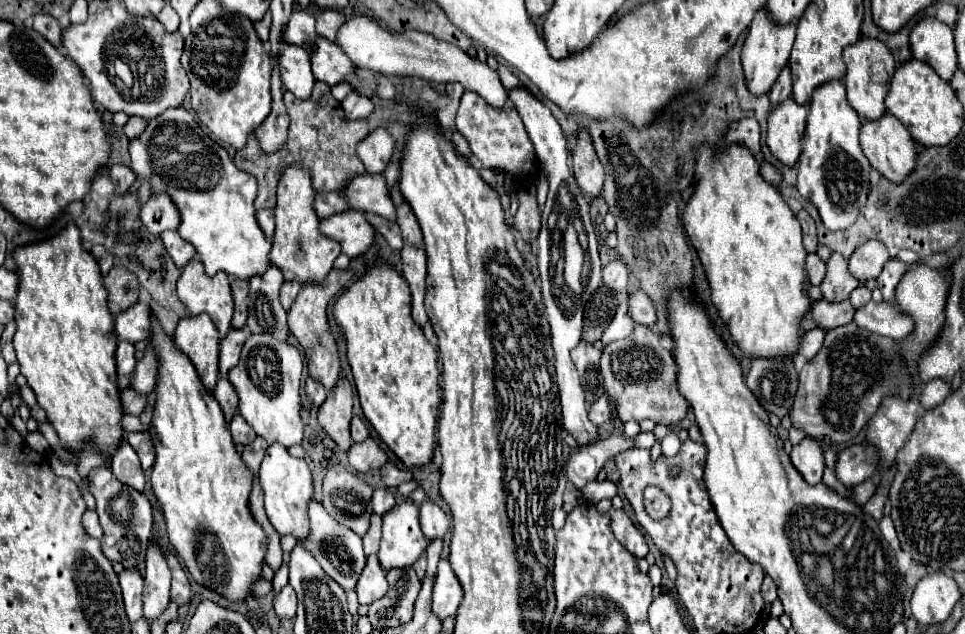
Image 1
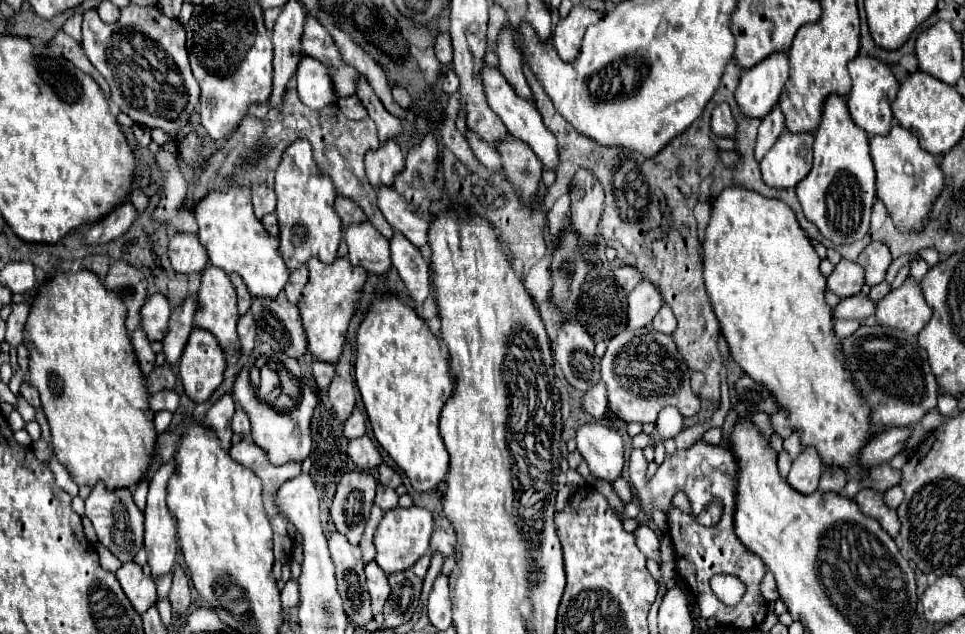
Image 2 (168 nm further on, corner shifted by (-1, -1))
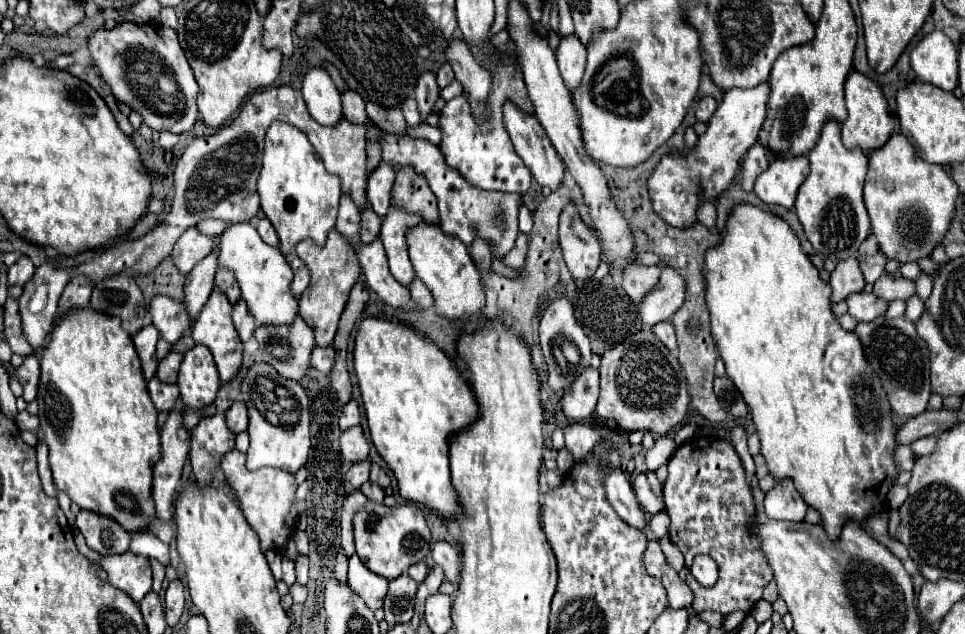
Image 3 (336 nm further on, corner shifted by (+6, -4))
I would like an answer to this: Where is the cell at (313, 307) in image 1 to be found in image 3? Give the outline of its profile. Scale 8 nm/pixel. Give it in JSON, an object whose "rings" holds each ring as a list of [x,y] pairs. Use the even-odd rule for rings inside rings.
{"rings":[[[330,231],[324,247],[316,247],[316,243],[308,241],[308,239],[300,241],[296,245],[296,253],[306,263],[306,267],[310,269],[310,277],[312,277],[306,293],[300,295],[300,317],[312,327],[316,345],[328,347],[328,345],[332,345],[332,339],[338,329],[340,315],[348,303],[350,291],[360,277],[358,259],[354,255],[354,251],[350,249],[348,241],[338,231]]]}

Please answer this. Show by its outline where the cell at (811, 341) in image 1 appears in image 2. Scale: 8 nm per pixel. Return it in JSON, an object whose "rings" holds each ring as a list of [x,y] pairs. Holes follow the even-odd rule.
{"rings":[[[837,320],[837,322],[835,322],[835,334],[837,334],[839,338],[847,338],[847,336],[851,336],[859,326],[861,326],[859,320]]]}

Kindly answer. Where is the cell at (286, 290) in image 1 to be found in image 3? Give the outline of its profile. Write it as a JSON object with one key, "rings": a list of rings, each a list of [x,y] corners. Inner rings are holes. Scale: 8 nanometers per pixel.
{"rings":[[[294,257],[290,261],[290,267],[294,271],[294,281],[292,281],[290,289],[292,289],[294,295],[300,295],[308,287],[308,283],[310,283],[310,271],[306,269],[306,265],[298,257]]]}

